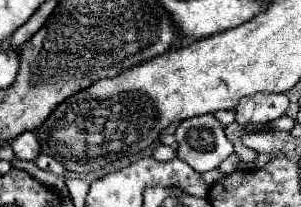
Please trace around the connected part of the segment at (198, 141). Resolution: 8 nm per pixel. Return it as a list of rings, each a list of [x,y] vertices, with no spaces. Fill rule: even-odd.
[[[214,114],[180,122],[174,136],[178,142],[178,158],[196,172],[218,168],[234,152],[224,136],[224,126],[216,122]]]

